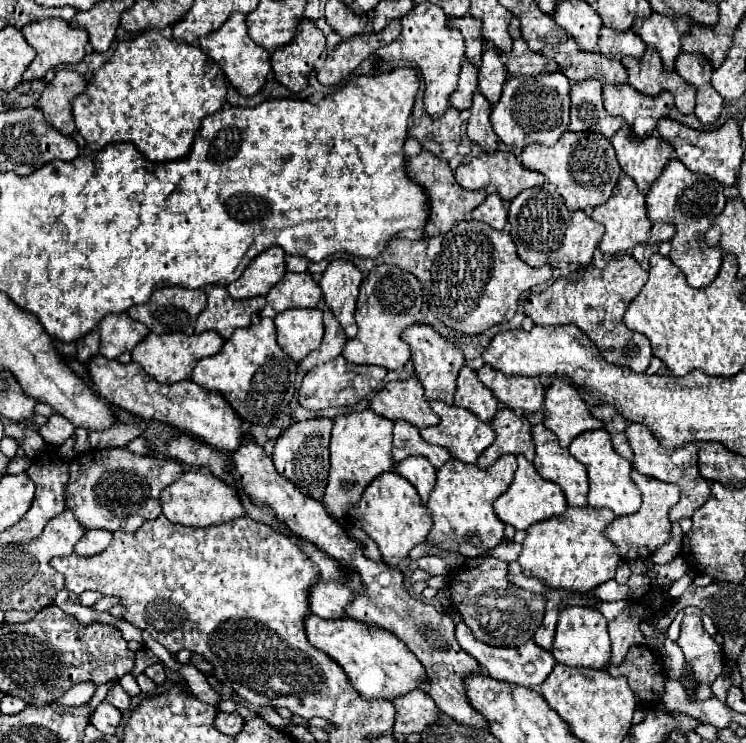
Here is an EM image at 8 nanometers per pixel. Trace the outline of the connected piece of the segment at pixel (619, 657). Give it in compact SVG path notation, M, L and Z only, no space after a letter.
M618 615L614 621L608 623L608 633L612 641L612 657L606 667L620 665L628 653L628 649L636 643L642 643L642 631L638 629L636 619L630 615Z

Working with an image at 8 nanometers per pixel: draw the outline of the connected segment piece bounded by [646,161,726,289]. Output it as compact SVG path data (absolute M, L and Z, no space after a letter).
M670 161L664 175L660 175L660 179L656 179L656 183L646 193L648 219L654 223L670 223L676 227L676 233L670 241L670 261L686 275L688 285L694 289L710 285L722 265L720 247L708 247L704 241L704 233L714 223L716 215L724 211L726 197L722 189L724 187L720 187L720 183L716 183L714 179L708 179L708 175L690 173L680 161Z

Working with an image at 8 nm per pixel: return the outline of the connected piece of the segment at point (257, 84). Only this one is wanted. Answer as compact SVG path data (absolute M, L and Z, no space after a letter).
M234 13L218 31L212 31L212 33L200 37L198 43L200 43L200 49L222 67L226 79L230 81L230 85L242 97L252 97L266 83L266 75L270 73L270 53L266 49L258 47L248 37L248 31L246 31L246 15Z

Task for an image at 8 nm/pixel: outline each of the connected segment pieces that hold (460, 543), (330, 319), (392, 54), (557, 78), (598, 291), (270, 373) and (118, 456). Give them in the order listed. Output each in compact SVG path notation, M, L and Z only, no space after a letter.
M502 455L492 467L480 469L478 465L466 465L456 459L446 461L438 469L436 487L430 495L428 507L432 511L434 527L426 541L442 551L460 553L462 557L478 557L496 547L504 539L504 523L494 515L492 503L510 487L516 471L516 457Z
M322 305L322 313L324 313L324 341L316 351L312 351L300 363L300 367L304 367L306 371L310 371L312 367L318 367L318 363L336 359L342 353L344 343L346 343L346 333L340 327L340 323L336 321L336 317L332 315L332 311L326 305Z
M418 3L414 9L402 19L402 33L396 43L384 45L376 51L376 55L384 61L404 61L412 63L420 69L422 79L426 81L426 97L424 97L424 111L438 119L448 109L448 99L456 91L462 61L464 61L464 39L460 31L450 29L446 25L446 15L440 7L432 3Z
M560 71L540 77L508 77L500 101L492 107L490 123L498 139L512 147L530 143L554 145L570 123L570 81Z
M630 255L612 257L604 269L586 267L564 279L554 281L546 291L532 293L524 299L524 313L536 325L576 325L598 347L600 355L620 367L628 367L636 373L644 373L652 361L652 347L646 335L630 331L622 323L622 315L632 299L642 291L648 281L648 273Z
M262 319L258 325L236 329L224 343L220 353L196 363L192 381L204 389L224 395L228 405L248 425L268 425L274 417L288 409L296 393L298 363L280 349L272 319Z
M128 447L96 449L96 453L84 453L70 463L70 477L66 483L66 509L74 513L84 529L106 529L106 531L136 531L140 523L152 521L162 513L160 491L172 485L184 473L182 465L162 455L136 455Z

